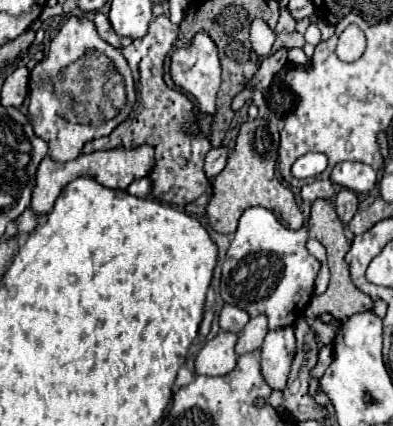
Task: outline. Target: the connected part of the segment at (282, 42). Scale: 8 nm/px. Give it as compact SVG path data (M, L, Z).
M297 32L293 34L277 34L277 40L275 40L275 50L281 50L281 48L287 48L287 50L293 50L293 48L303 48L305 46L305 38Z

